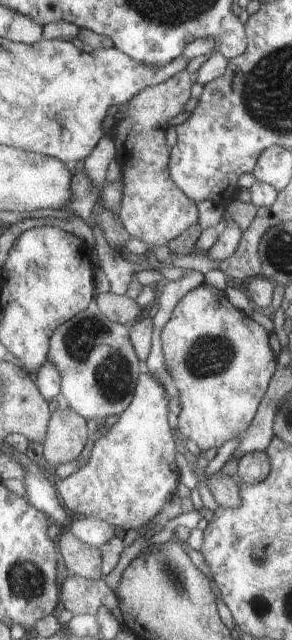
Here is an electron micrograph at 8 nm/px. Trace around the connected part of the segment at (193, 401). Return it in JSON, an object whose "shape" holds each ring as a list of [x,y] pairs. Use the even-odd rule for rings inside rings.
{"shape":[[[198,285],[188,291],[172,311],[170,321],[162,329],[162,351],[164,363],[170,371],[178,391],[180,391],[180,415],[178,427],[180,439],[192,439],[200,451],[210,447],[220,449],[224,441],[242,437],[252,425],[252,417],[258,403],[264,401],[264,395],[270,385],[270,375],[274,375],[274,355],[268,347],[268,333],[258,325],[250,315],[238,311],[230,305],[224,291],[210,285]]]}

